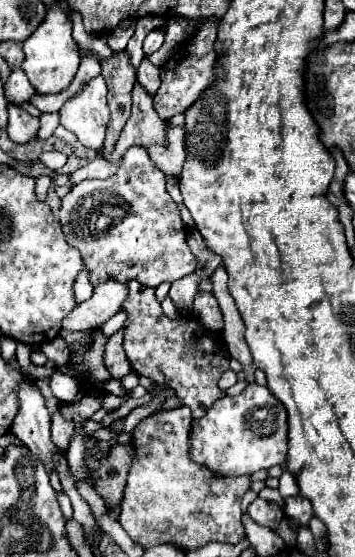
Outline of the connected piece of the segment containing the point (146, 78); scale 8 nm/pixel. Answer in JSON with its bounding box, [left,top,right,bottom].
[137,58,161,98]

